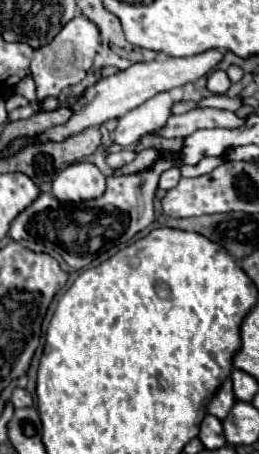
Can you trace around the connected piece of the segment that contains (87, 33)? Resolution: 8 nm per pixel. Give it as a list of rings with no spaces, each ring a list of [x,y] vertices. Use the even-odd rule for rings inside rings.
[[[75,16],[61,28],[61,32],[49,44],[41,46],[41,50],[35,50],[31,58],[31,74],[35,78],[37,104],[41,104],[49,96],[59,96],[59,92],[67,86],[79,84],[85,78],[87,70],[93,66],[99,42],[99,28],[89,18]]]

